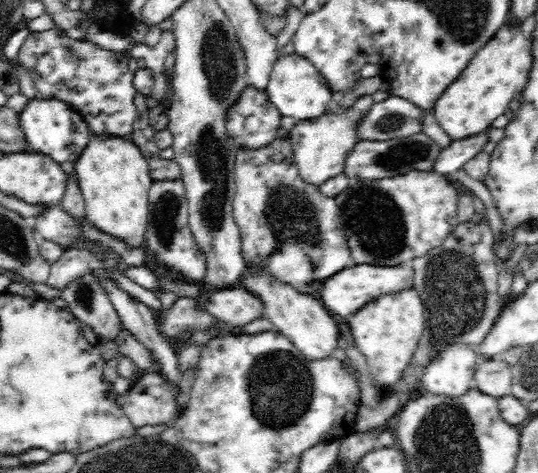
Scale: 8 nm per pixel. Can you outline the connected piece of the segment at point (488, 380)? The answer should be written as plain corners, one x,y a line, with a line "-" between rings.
501,357
483,358
478,364
474,372
473,386
496,398
512,394
513,367

